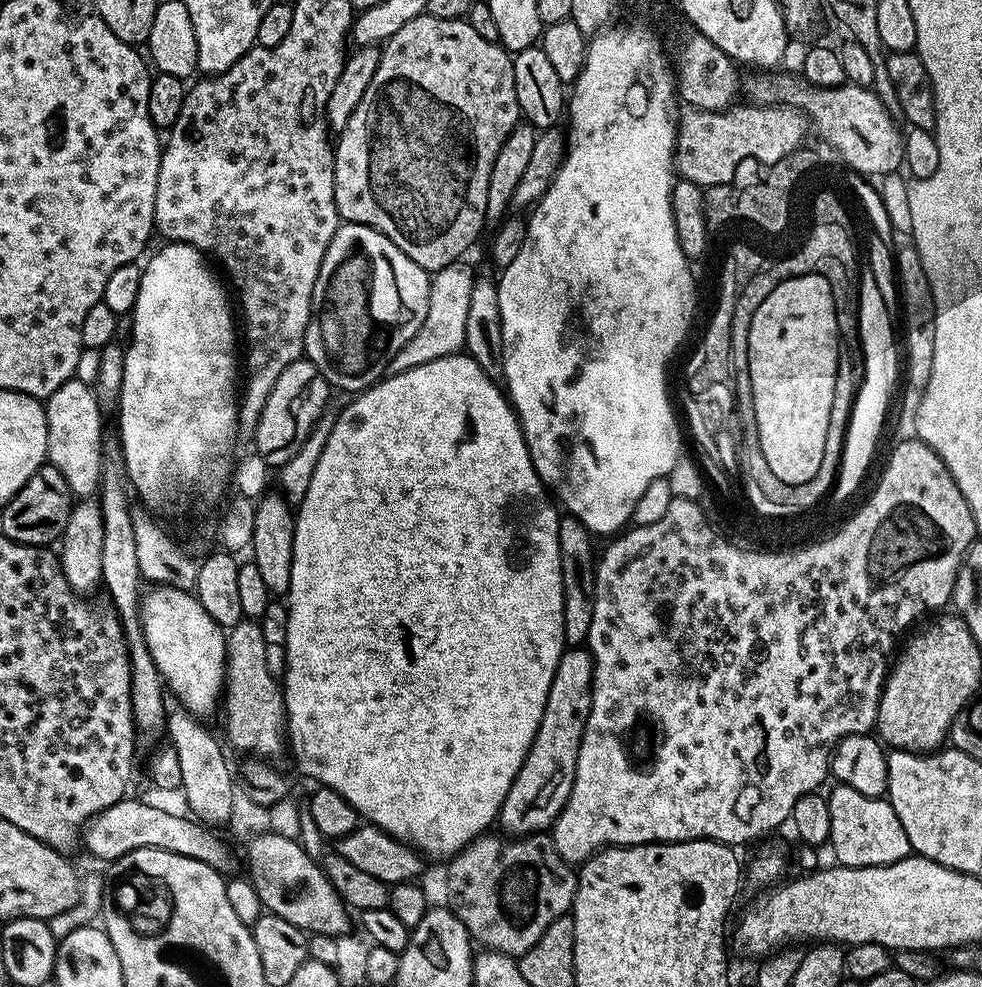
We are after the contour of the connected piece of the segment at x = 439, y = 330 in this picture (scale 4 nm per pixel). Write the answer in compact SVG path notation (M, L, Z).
M465 262L447 264L439 268L430 280L430 298L426 318L422 318L422 326L418 326L418 334L394 354L388 364L387 375L402 374L406 370L414 370L414 366L426 366L426 362L434 362L434 358L453 356L464 348L466 338L466 317L470 311L470 290L474 279L474 271Z

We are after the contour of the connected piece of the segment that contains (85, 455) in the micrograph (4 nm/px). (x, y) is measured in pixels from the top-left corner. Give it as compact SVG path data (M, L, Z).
M75 378L66 381L54 394L46 397L44 413L48 423L48 458L47 463L54 465L66 478L66 486L76 498L92 498L99 493L102 479L102 469L104 467L104 424L100 421L102 411L99 402L96 401L96 394L89 385Z

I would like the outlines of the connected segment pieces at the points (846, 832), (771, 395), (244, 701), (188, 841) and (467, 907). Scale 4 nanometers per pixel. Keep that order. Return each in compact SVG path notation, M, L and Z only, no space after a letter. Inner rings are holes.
M836 784L833 789L826 799L830 806L830 849L836 855L837 865L846 868L886 866L913 855L910 838L887 799L858 794L858 790L845 784Z
M814 272L782 281L754 314L749 332L749 372L758 438L766 464L782 482L810 482L822 466L839 353L834 294L826 278Z
M247 618L234 625L226 639L228 663L222 676L224 732L242 754L272 758L286 748L286 701L281 681L266 662L268 643L259 623Z
M125 798L114 802L105 812L100 813L87 825L82 836L82 844L92 856L111 862L119 856L130 854L143 848L170 850L170 854L182 854L182 858L194 858L198 862L206 862L215 872L228 874L235 866L236 860L232 852L215 836L211 827L191 815L179 816L168 808L159 808L156 804L147 804L144 800Z
M533 834L519 838L503 838L504 840L499 840L498 837L492 835L477 836L475 840L471 840L466 847L460 849L459 852L451 857L450 863L452 865L448 868L448 904L452 907L453 914L464 923L465 930L469 932L467 935L473 941L475 941L474 939L481 940L484 943L481 945L485 949L494 952L504 952L509 958L519 958L523 956L526 950L530 950L534 946L534 942L538 942L538 938L542 938L542 934L546 934L546 926L550 926L550 922L554 922L554 918L569 915L572 899L576 897L576 881L578 876L570 865L560 857L555 844L552 843L547 835Z

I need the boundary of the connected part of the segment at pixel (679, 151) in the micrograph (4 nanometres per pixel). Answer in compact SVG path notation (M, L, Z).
M740 102L722 112L698 110L693 108L685 111L679 117L676 133L676 158L674 168L683 179L700 185L707 190L716 184L729 183L734 178L734 172L741 168L745 161L756 161L763 166L769 166L786 158L788 154L805 143L810 136L810 121L797 108L789 108L787 104L754 104Z

